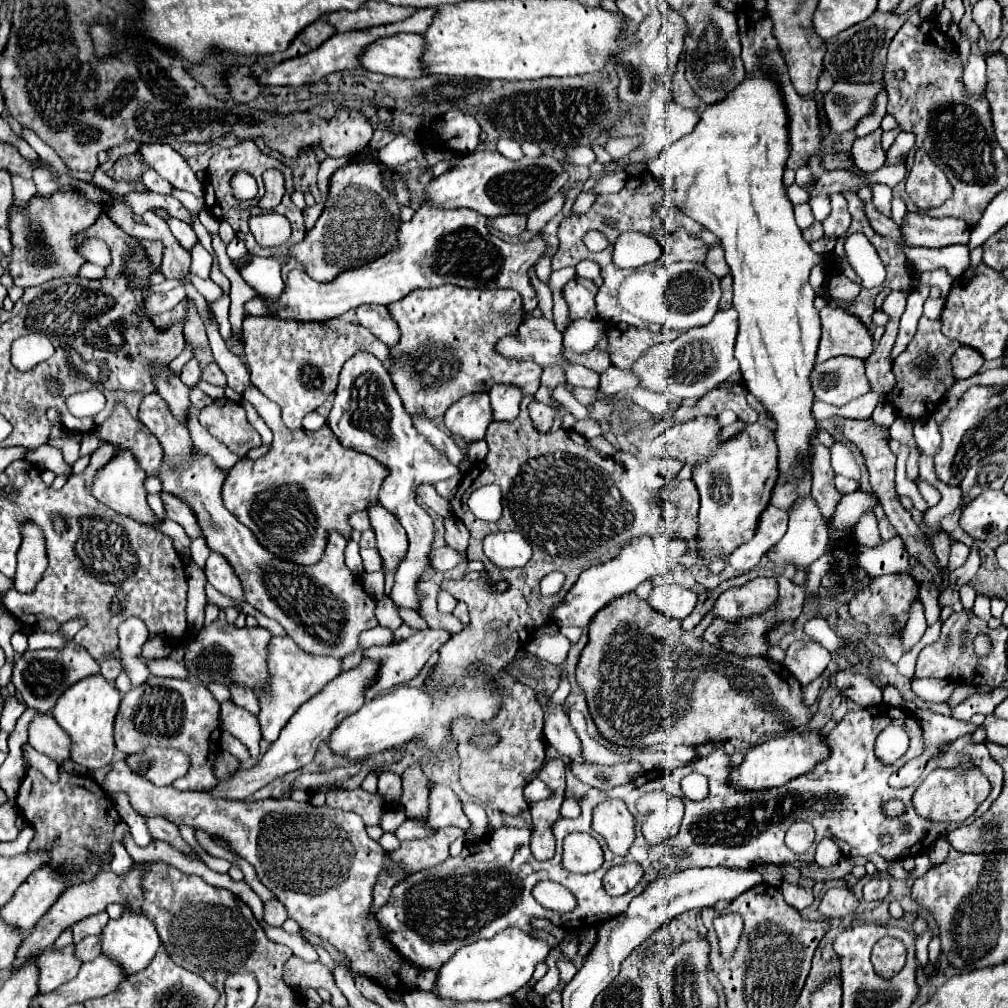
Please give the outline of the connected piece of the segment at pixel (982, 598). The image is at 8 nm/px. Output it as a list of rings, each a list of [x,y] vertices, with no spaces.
[[[978,595],[974,603],[974,615],[980,617],[982,621],[990,619],[990,599],[986,595]]]

